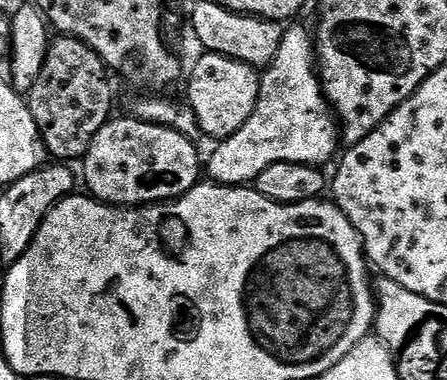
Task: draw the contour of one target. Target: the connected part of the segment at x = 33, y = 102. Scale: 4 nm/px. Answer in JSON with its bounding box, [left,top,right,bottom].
[27,35,115,163]

